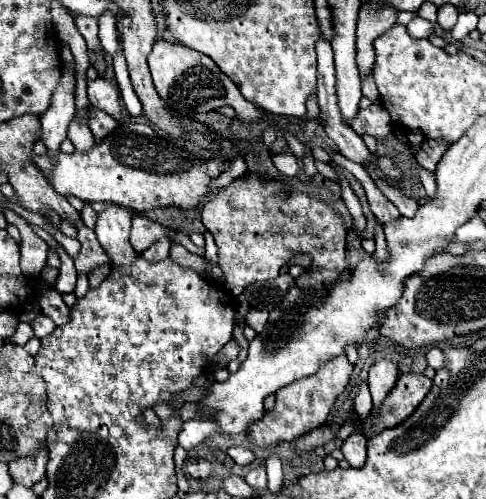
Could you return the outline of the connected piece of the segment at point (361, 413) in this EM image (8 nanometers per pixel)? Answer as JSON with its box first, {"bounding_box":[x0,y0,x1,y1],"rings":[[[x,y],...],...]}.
{"bounding_box":[354,384,372,422],"rings":[[[366,384],[360,386],[360,392],[358,392],[356,400],[354,400],[354,410],[356,410],[356,414],[358,414],[358,418],[362,422],[368,420],[368,416],[372,412],[372,400],[370,400],[370,392],[368,392],[368,386]]]}

